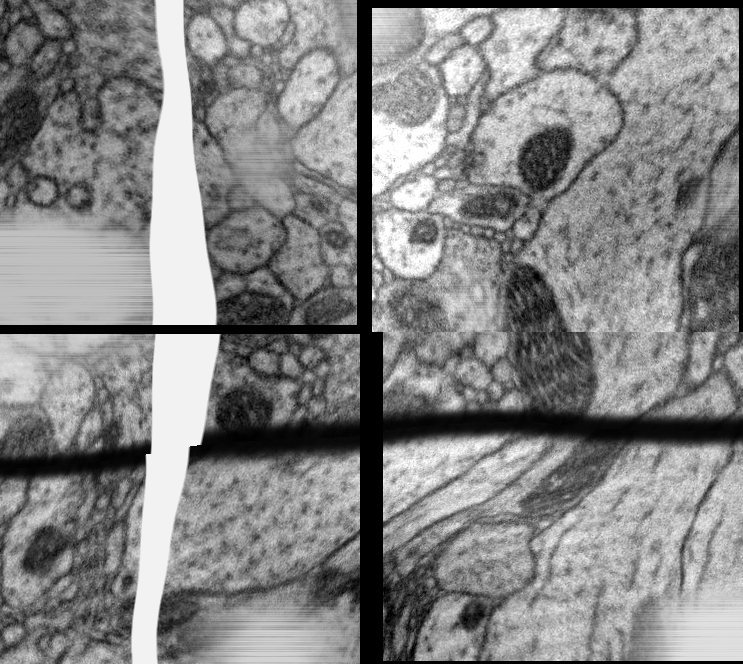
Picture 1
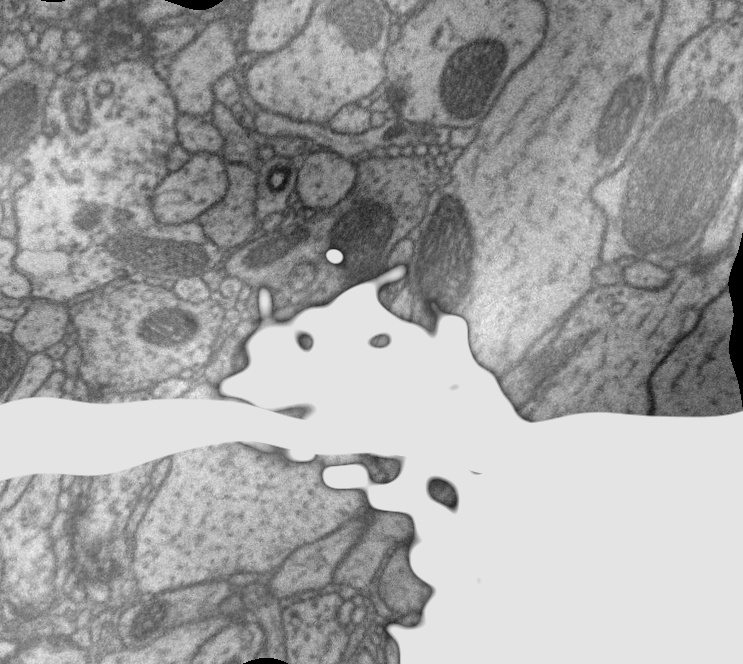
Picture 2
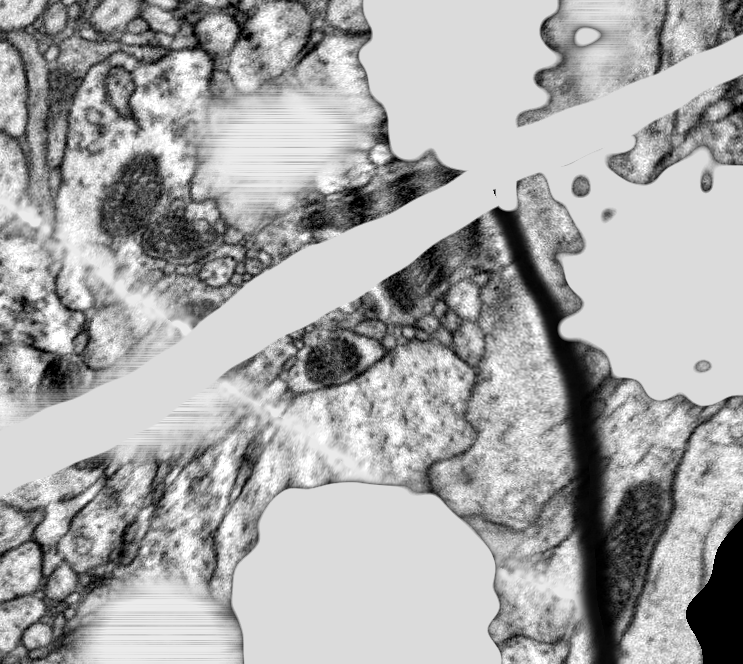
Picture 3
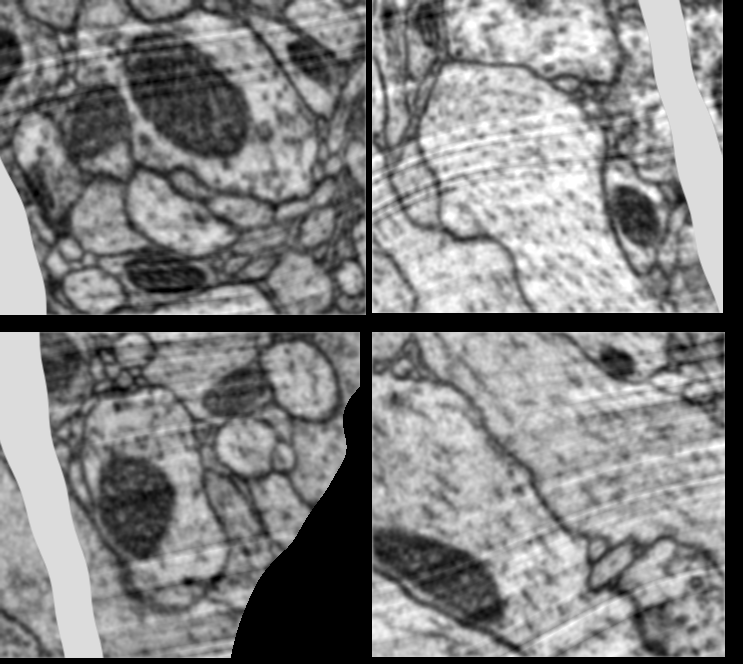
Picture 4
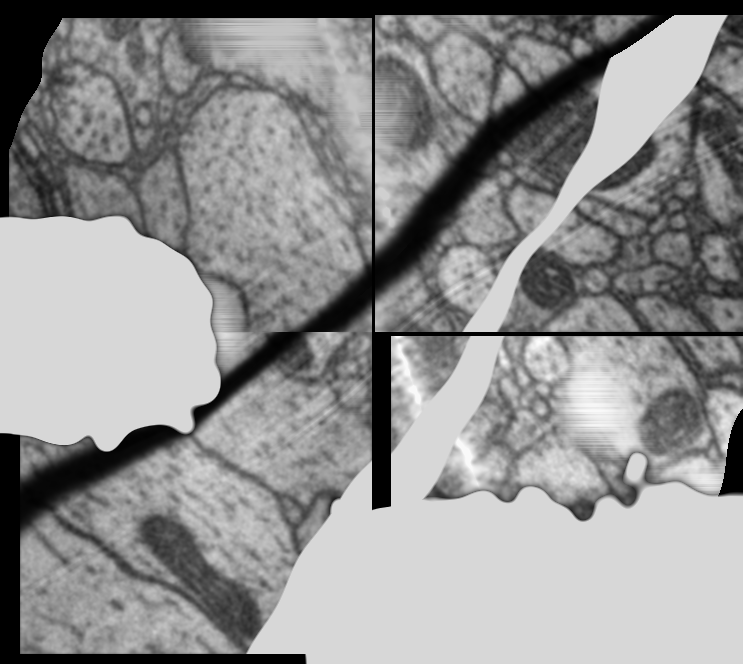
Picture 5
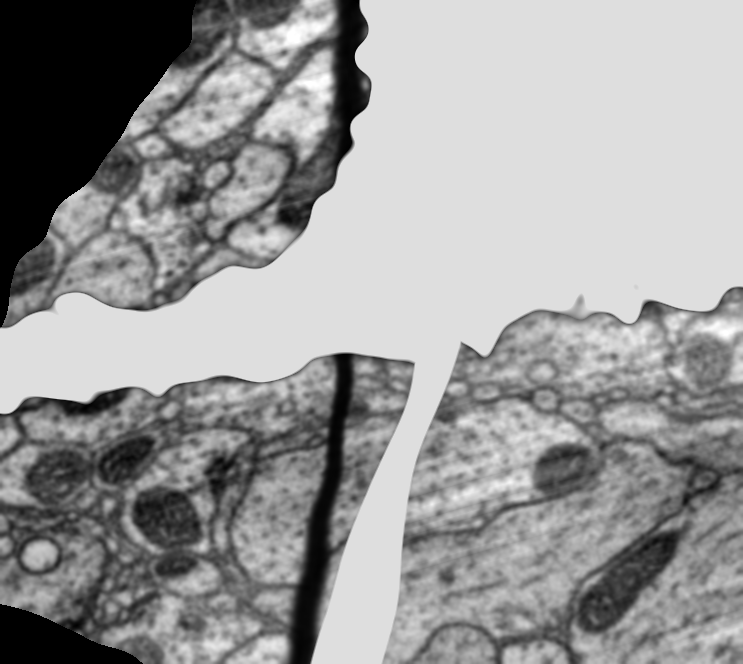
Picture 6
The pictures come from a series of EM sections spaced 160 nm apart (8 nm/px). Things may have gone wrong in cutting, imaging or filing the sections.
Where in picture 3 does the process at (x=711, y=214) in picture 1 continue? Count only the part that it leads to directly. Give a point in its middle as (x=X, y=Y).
(x=695, y=16)

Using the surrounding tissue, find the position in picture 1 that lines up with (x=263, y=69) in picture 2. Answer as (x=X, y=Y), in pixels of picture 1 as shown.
(x=303, y=125)

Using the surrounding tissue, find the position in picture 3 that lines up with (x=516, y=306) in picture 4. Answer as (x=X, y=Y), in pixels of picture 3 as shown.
(x=461, y=468)

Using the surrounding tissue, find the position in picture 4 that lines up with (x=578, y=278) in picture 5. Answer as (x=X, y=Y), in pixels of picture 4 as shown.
(x=215, y=272)

